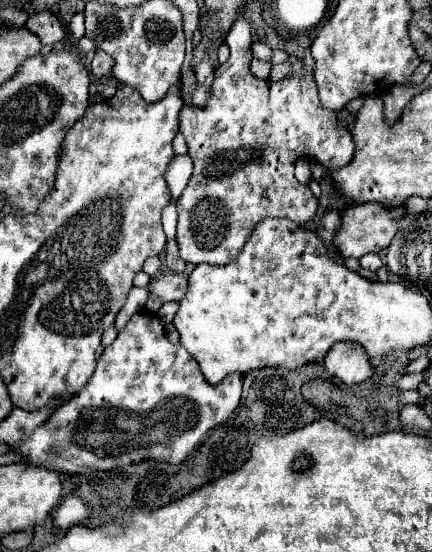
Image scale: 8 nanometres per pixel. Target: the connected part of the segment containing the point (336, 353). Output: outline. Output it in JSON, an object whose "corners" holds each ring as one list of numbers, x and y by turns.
{"corners":[[334,343,324,359,326,371,346,385,356,385,372,377,374,367,358,343]]}

